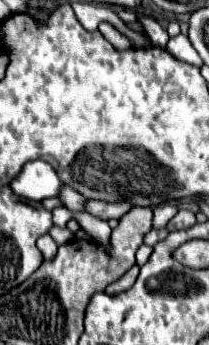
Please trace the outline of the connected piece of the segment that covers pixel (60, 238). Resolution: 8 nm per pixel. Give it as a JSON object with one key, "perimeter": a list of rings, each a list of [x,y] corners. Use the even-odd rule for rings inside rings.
{"perimeter":[[[54,226],[48,234],[50,234],[58,244],[64,244],[64,242],[70,242],[70,240],[76,238],[68,228],[58,228],[58,226]]]}

